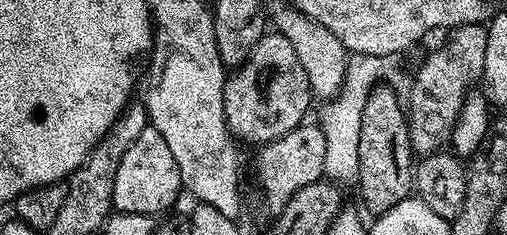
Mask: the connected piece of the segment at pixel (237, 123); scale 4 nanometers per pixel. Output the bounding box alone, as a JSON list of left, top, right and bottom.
[224,32,314,144]

